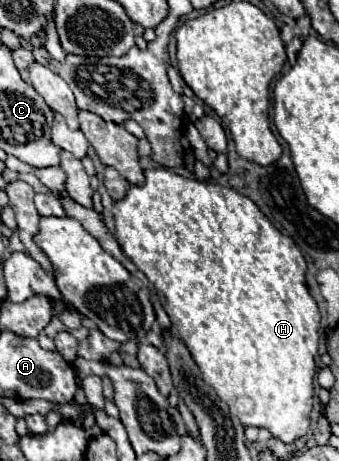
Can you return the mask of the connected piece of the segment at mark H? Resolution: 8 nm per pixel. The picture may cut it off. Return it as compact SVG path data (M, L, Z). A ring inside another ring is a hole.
M167 168L147 170L145 172L145 184L143 186L131 186L125 200L119 200L113 204L113 216L115 216L115 240L119 242L119 248L131 262L149 278L149 282L155 286L155 292L161 300L161 306L165 308L173 330L177 336L187 344L193 360L197 362L205 384L213 386L217 396L227 402L233 416L241 420L241 424L255 426L255 428L267 428L275 438L279 438L285 444L295 442L297 438L303 438L309 430L309 416L313 408L313 376L315 376L315 356L317 356L317 340L319 340L319 308L317 302L311 298L307 284L305 284L305 258L299 252L299 248L293 244L291 238L283 236L255 206L253 200L247 196L237 194L231 188L223 188L219 184L211 182L199 182L183 178Z

